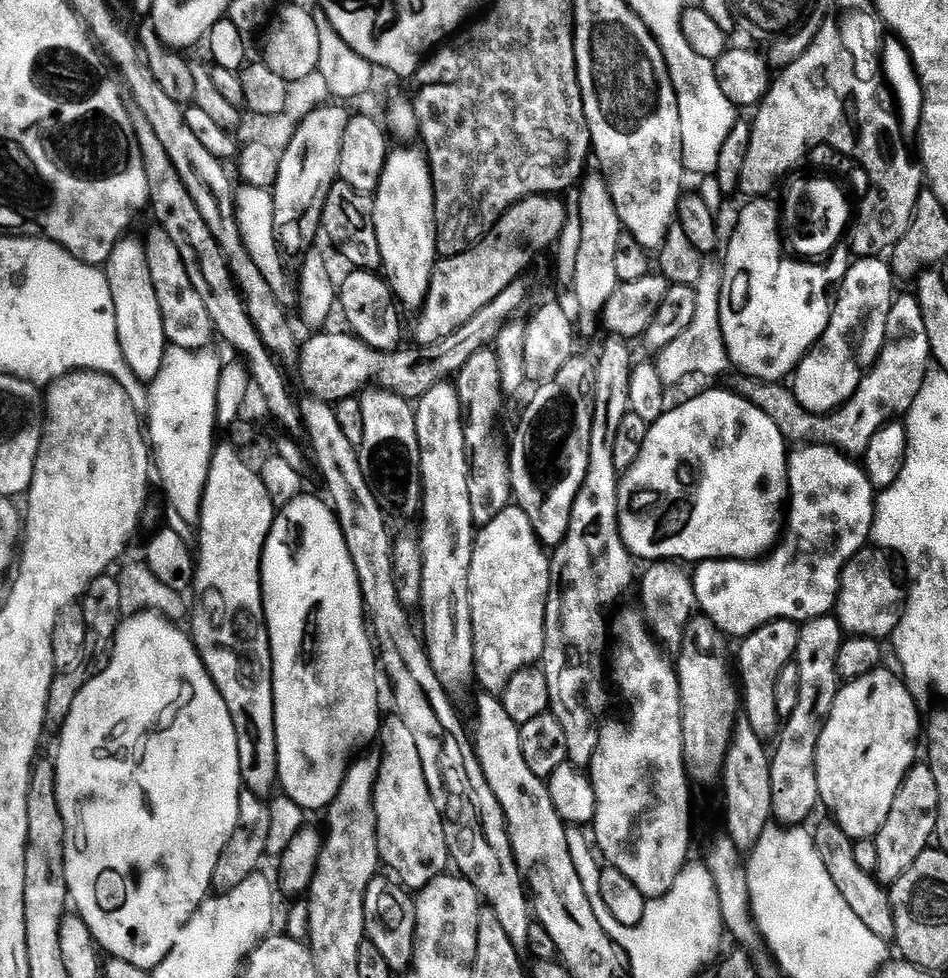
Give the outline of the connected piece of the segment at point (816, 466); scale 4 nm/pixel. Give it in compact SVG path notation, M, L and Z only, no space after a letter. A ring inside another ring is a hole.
M809 443L797 447L788 457L788 491L793 488L796 488L796 504L786 504L786 518L792 522L792 536L781 535L776 547L763 558L751 562L702 560L695 565L696 572L691 573L695 607L725 637L745 638L775 620L809 622L829 615L838 595L841 570L865 547L864 499L870 492L870 485L865 469L859 463L853 462L843 451L825 444ZM808 480L828 480L828 492L808 492Z

